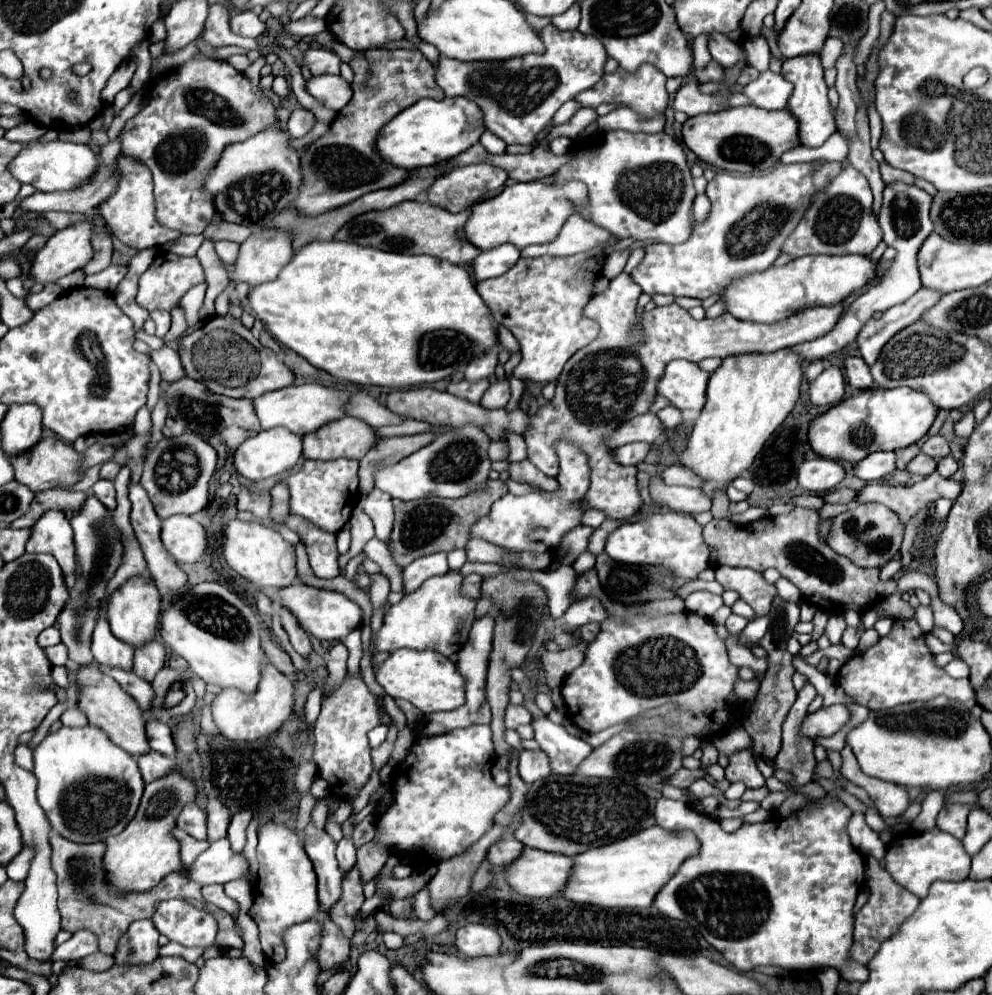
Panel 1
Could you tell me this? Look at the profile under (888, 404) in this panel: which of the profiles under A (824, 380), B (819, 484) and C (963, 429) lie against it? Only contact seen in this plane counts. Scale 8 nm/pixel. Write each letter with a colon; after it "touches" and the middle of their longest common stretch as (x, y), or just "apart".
A: touches (834, 405)
B: touches (827, 457)
C: apart

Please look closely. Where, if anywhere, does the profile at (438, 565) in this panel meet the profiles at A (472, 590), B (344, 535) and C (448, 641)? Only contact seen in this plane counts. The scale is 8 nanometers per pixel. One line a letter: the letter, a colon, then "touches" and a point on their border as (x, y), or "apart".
A: apart
B: apart
C: touches (426, 580)

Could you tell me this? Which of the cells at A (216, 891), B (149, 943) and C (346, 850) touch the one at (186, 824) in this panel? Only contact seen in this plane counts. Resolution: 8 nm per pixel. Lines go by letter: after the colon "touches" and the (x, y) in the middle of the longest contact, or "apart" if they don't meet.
A: apart
B: apart
C: apart

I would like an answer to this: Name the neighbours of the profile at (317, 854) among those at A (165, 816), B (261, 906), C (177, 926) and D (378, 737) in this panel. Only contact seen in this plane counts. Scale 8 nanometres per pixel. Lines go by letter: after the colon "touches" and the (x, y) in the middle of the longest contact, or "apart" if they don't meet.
A: apart
B: touches (315, 875)
C: apart
D: apart

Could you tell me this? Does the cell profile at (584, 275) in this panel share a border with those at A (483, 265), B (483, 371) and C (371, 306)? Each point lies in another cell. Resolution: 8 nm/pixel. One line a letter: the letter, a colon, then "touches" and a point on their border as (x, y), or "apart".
A: touches (501, 274)
B: apart
C: touches (485, 303)

